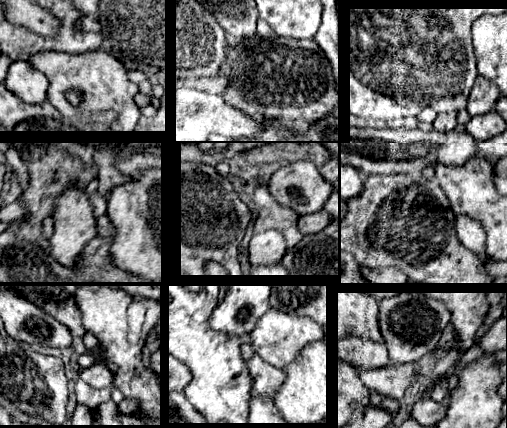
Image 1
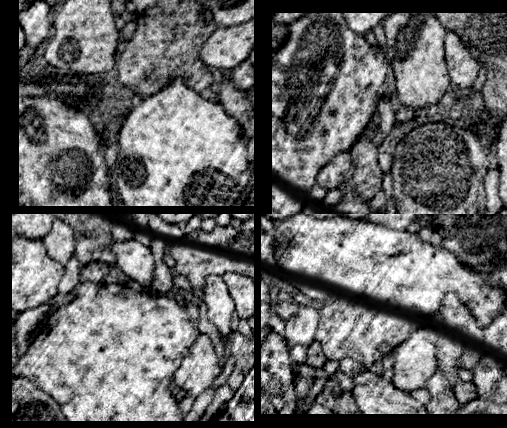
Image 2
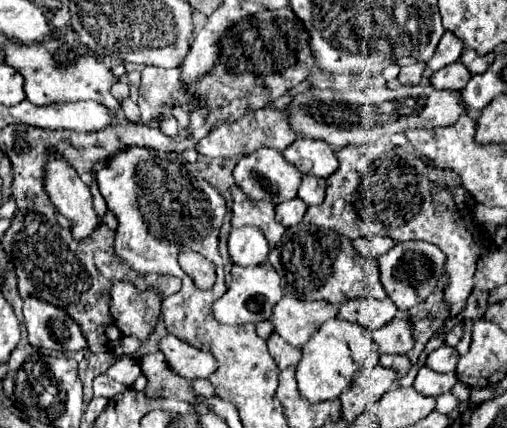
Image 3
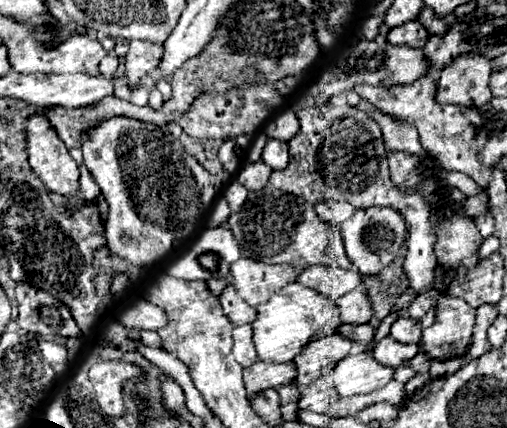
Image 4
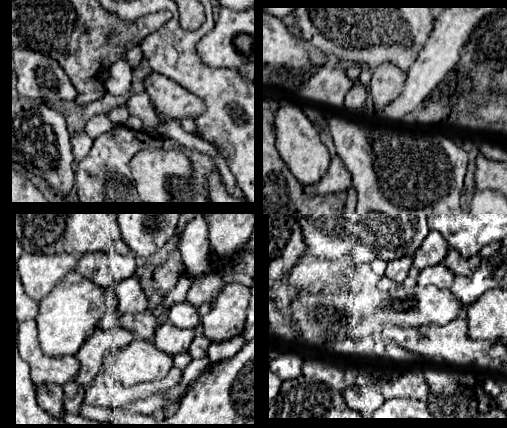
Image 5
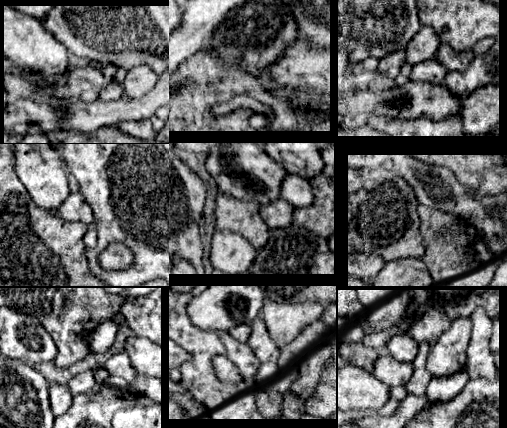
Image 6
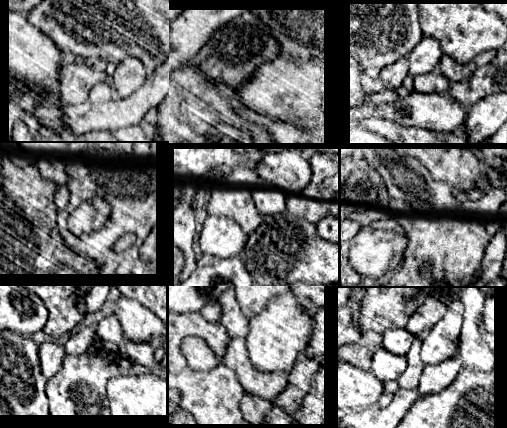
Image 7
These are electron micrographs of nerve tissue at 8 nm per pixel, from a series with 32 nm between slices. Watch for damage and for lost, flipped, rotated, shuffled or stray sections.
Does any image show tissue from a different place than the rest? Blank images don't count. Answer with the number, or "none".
2

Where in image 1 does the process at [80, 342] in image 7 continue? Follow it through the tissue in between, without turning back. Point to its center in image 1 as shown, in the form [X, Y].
[86, 395]

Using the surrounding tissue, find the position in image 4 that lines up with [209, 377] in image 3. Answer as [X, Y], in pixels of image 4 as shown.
[160, 330]

